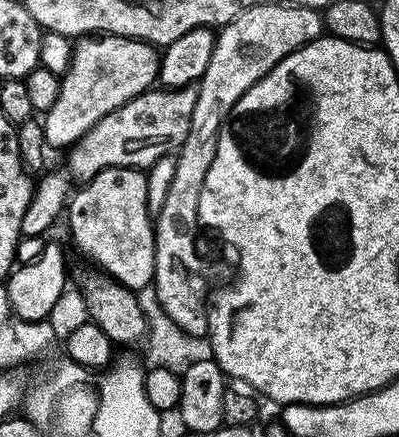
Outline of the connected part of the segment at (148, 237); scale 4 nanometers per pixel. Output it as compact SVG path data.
M105 170L81 187L68 203L70 234L74 242L111 278L129 290L139 292L152 286L156 268L155 227L148 204L148 177L140 170Z

